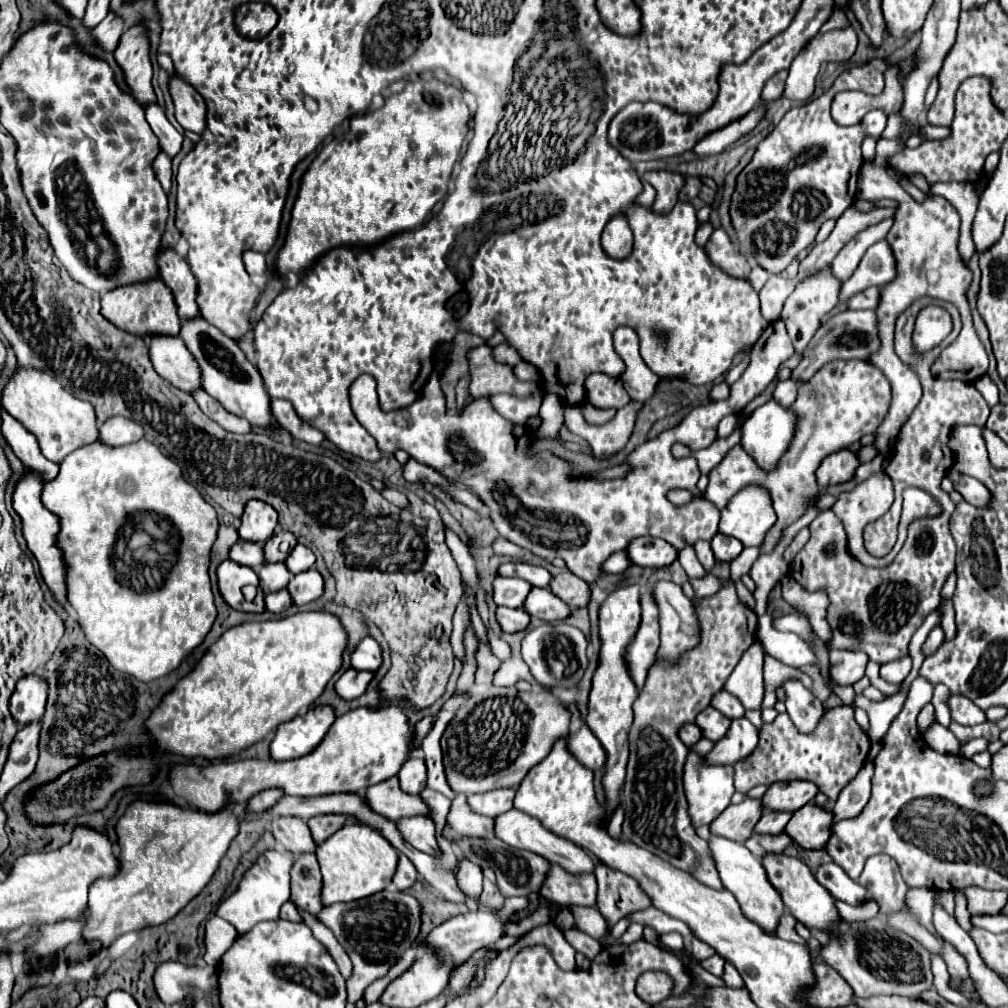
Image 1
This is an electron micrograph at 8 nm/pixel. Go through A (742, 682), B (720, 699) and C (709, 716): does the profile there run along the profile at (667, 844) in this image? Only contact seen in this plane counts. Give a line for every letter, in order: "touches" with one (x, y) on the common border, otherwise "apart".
A: touches (737, 663)
B: touches (714, 694)
C: touches (700, 712)

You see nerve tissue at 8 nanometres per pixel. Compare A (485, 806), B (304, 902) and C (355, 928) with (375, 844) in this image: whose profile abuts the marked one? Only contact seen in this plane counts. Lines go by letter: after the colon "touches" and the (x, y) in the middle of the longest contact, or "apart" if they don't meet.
A: apart
B: touches (321, 878)
C: touches (357, 899)

